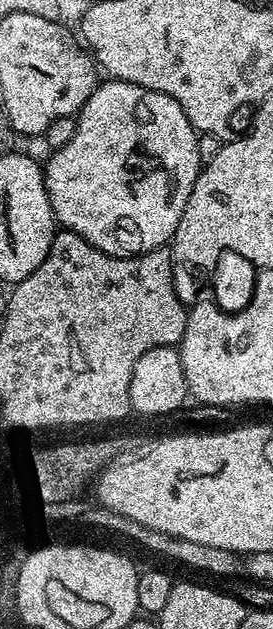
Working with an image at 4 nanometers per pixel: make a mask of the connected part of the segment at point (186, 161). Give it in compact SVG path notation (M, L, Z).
M110 78L96 83L93 94L85 102L85 106L77 113L75 133L65 146L54 149L50 153L47 164L45 160L45 188L49 194L51 209L56 221L66 231L81 234L85 242L89 242L97 250L101 250L107 256L140 256L151 252L154 248L164 247L174 237L177 230L177 222L181 222L181 214L185 210L185 202L189 202L189 194L193 194L193 182L197 182L201 159L199 160L200 133L195 131L194 126L185 118L185 110L173 98L161 94L157 90L149 90L145 86L137 86L133 82L113 80Z

